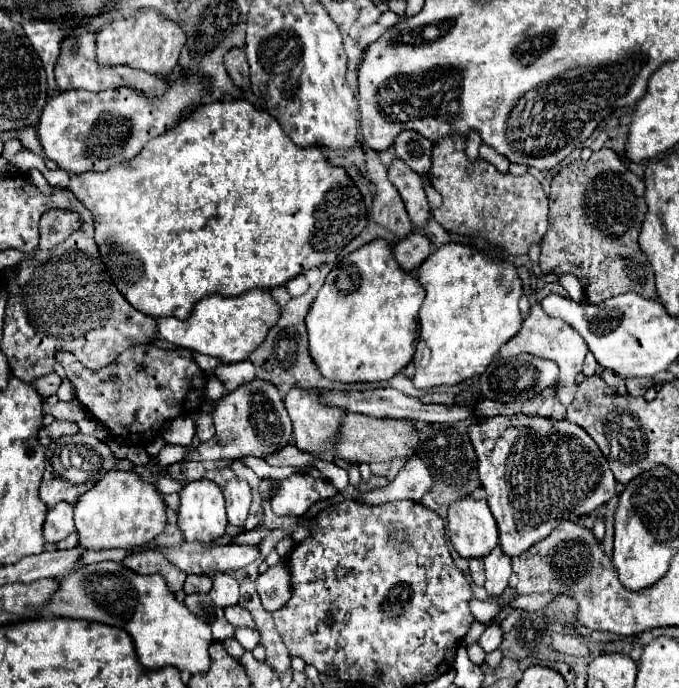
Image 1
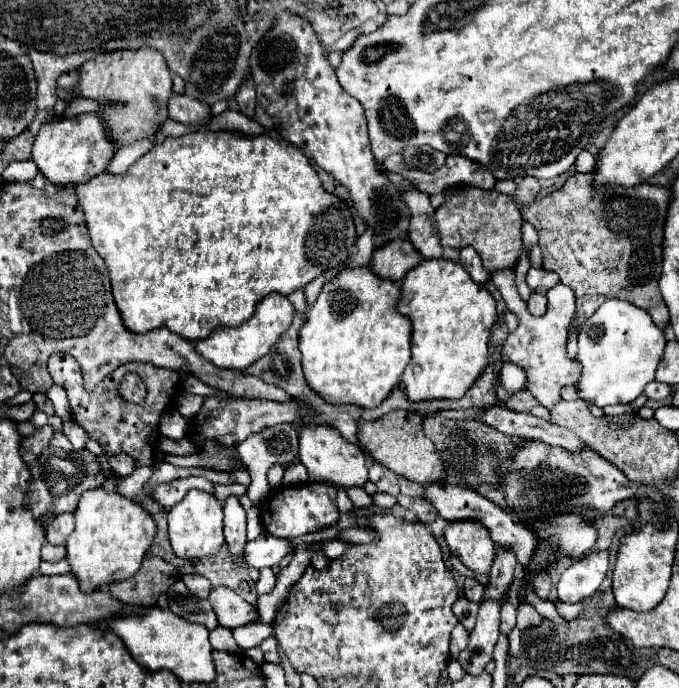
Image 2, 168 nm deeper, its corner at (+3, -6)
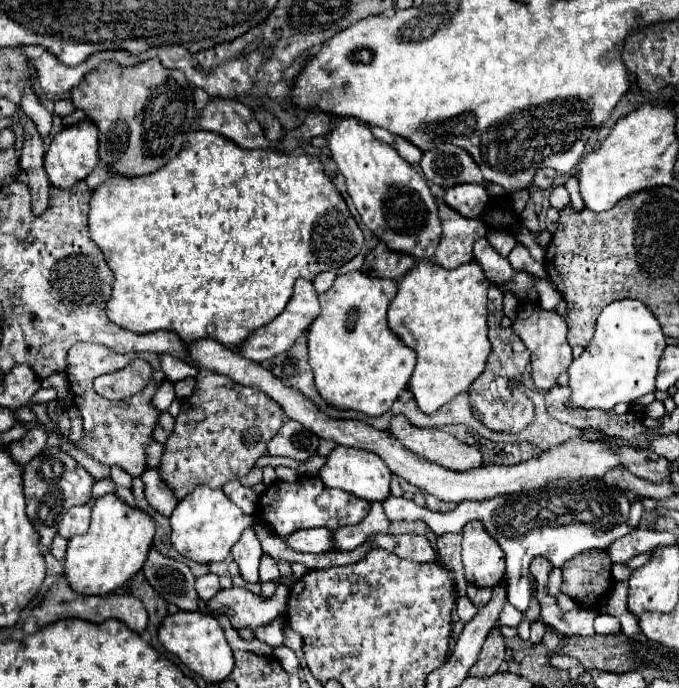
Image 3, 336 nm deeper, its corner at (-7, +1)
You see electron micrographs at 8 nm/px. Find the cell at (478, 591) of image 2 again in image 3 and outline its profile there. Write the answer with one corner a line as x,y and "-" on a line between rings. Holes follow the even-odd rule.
468,585
466,595
470,597
470,601
472,601
476,607
482,607
482,605
486,605
486,601
490,599
492,589
490,589
490,587
476,587
476,585

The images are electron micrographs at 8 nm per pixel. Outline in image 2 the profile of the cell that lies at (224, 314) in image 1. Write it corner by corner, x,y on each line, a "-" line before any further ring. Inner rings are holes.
268,294
258,306
254,316
242,324
240,328
218,328
216,332
212,332
206,340
198,340
194,342
194,348
212,364
216,364
218,368
232,368
232,370
246,370
250,364
254,364
256,360
260,360
260,356
266,356
272,348
272,344
276,344
276,340
288,330
288,326
292,324
296,310
292,306
292,302
282,296
282,294

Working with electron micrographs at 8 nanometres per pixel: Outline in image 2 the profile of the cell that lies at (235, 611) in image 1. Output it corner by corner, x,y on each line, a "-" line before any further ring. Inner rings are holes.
274,636
266,638
262,644
260,644
262,652
264,652
264,662
270,662
270,664
280,664
280,658
278,658
278,642

